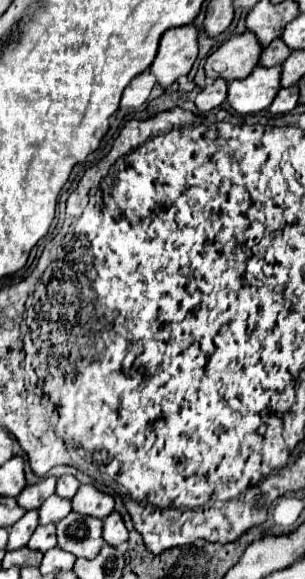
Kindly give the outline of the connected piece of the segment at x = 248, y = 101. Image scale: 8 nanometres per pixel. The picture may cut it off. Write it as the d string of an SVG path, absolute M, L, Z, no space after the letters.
M256 67L246 79L230 81L228 87L228 103L242 115L258 113L274 101L280 91L282 67Z

